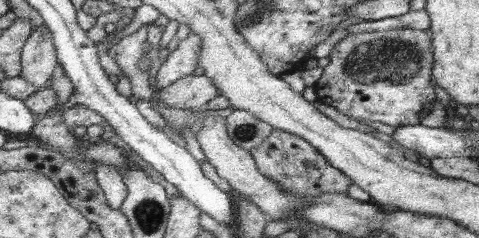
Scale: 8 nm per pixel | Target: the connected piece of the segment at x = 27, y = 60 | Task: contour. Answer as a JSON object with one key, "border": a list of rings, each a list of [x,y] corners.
{"border":[[[40,27],[33,32],[24,46],[22,54],[23,73],[28,82],[35,84],[39,90],[46,88],[46,82],[53,78],[59,59],[53,34],[48,27]]]}

